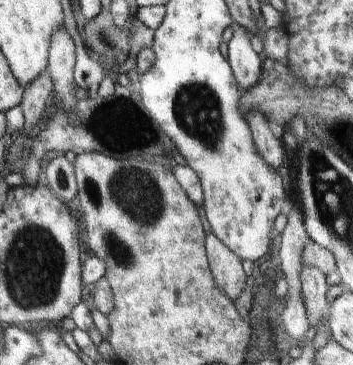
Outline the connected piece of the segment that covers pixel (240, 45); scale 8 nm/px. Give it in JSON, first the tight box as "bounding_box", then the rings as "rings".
{"bounding_box":[228,22,262,90],"rings":[[[236,22],[231,26],[233,37],[229,41],[228,63],[240,90],[251,89],[258,84],[262,73],[262,62],[251,46],[252,34]]]}

